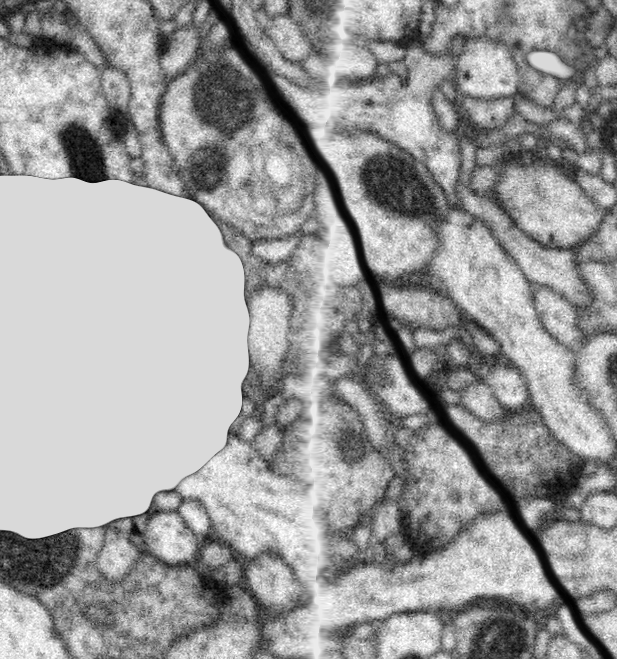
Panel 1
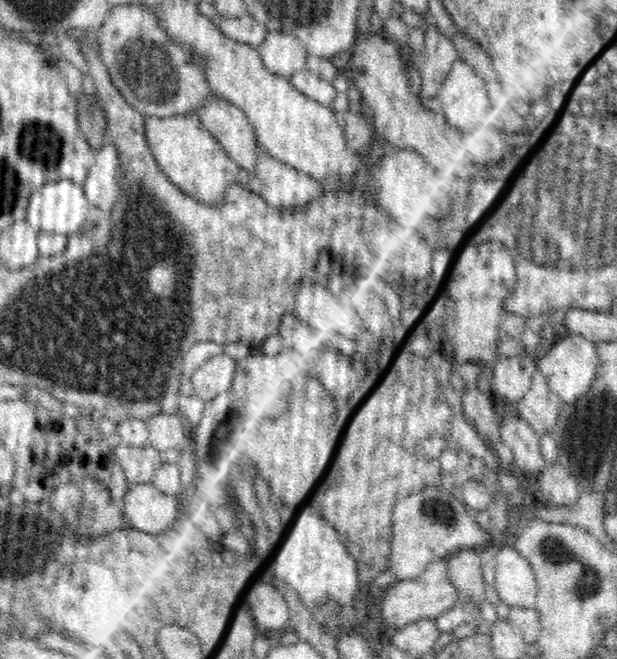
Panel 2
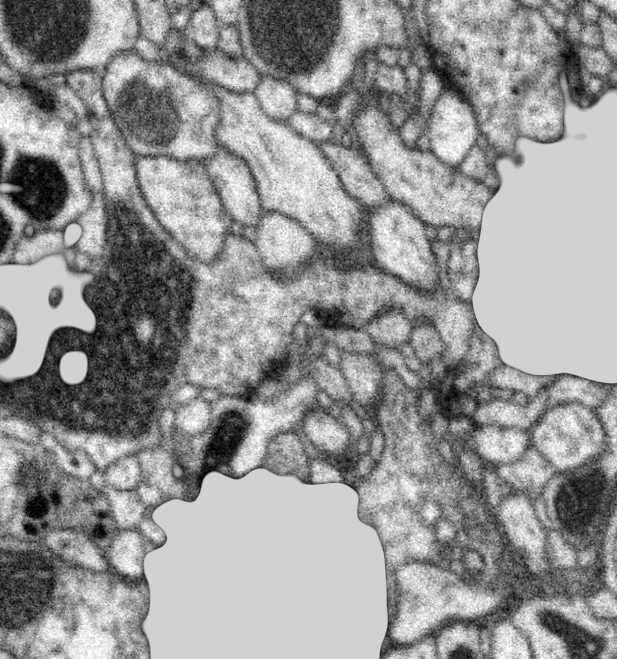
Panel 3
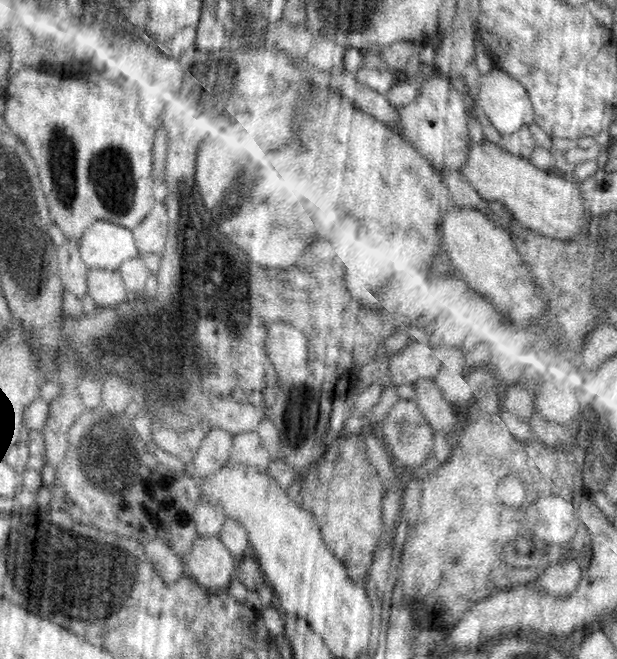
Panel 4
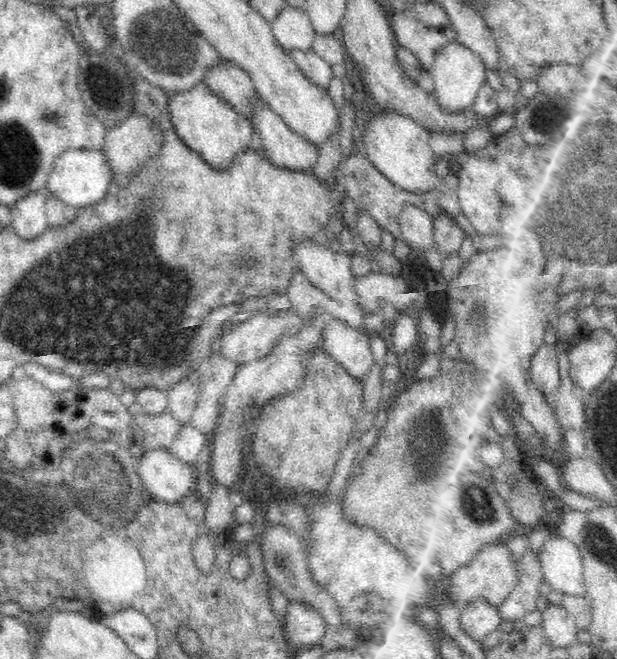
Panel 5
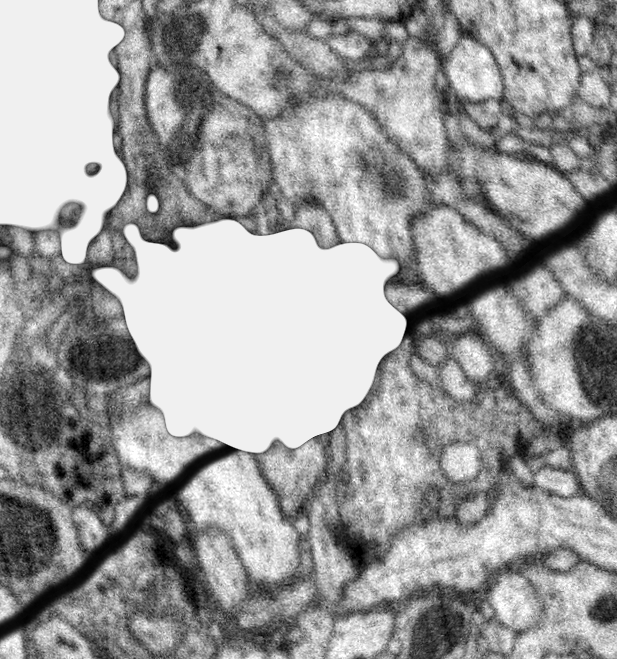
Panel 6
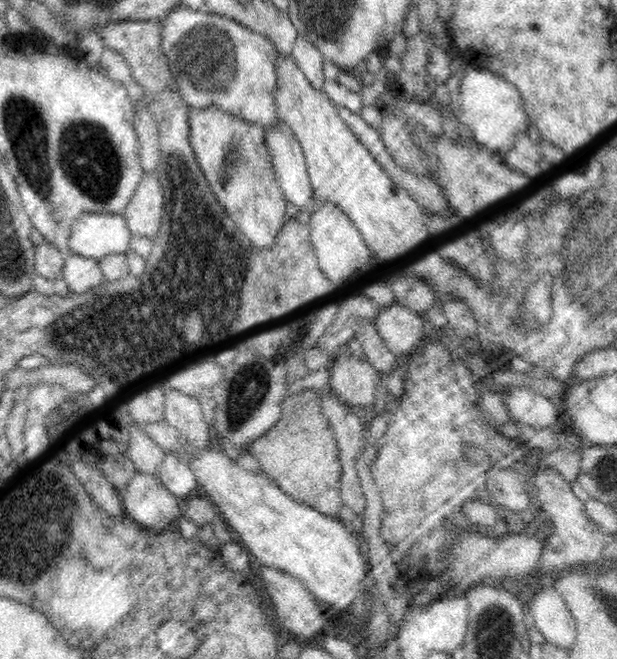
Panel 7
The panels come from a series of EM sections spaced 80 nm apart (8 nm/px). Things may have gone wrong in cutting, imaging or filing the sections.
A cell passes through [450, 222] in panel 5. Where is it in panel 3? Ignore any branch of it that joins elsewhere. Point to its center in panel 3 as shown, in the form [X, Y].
[425, 339]

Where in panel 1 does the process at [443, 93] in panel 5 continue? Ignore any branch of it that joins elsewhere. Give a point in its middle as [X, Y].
[486, 70]

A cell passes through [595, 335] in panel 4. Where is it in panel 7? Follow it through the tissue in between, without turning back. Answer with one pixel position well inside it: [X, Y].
[600, 363]

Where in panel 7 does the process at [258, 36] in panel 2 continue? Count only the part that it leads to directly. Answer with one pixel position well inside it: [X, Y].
[265, 18]

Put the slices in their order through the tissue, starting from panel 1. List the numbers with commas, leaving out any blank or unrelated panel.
1, 6, 4, 7, 3, 2, 5

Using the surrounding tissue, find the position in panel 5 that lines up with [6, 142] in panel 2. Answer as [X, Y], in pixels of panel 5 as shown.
[19, 113]

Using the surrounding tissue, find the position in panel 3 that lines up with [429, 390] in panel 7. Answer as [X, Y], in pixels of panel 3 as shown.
[402, 439]

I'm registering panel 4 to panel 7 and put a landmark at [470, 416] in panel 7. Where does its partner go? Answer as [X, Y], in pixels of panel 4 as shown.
[514, 450]

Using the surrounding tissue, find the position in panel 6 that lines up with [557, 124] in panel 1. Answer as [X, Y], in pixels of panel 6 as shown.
[547, 129]

